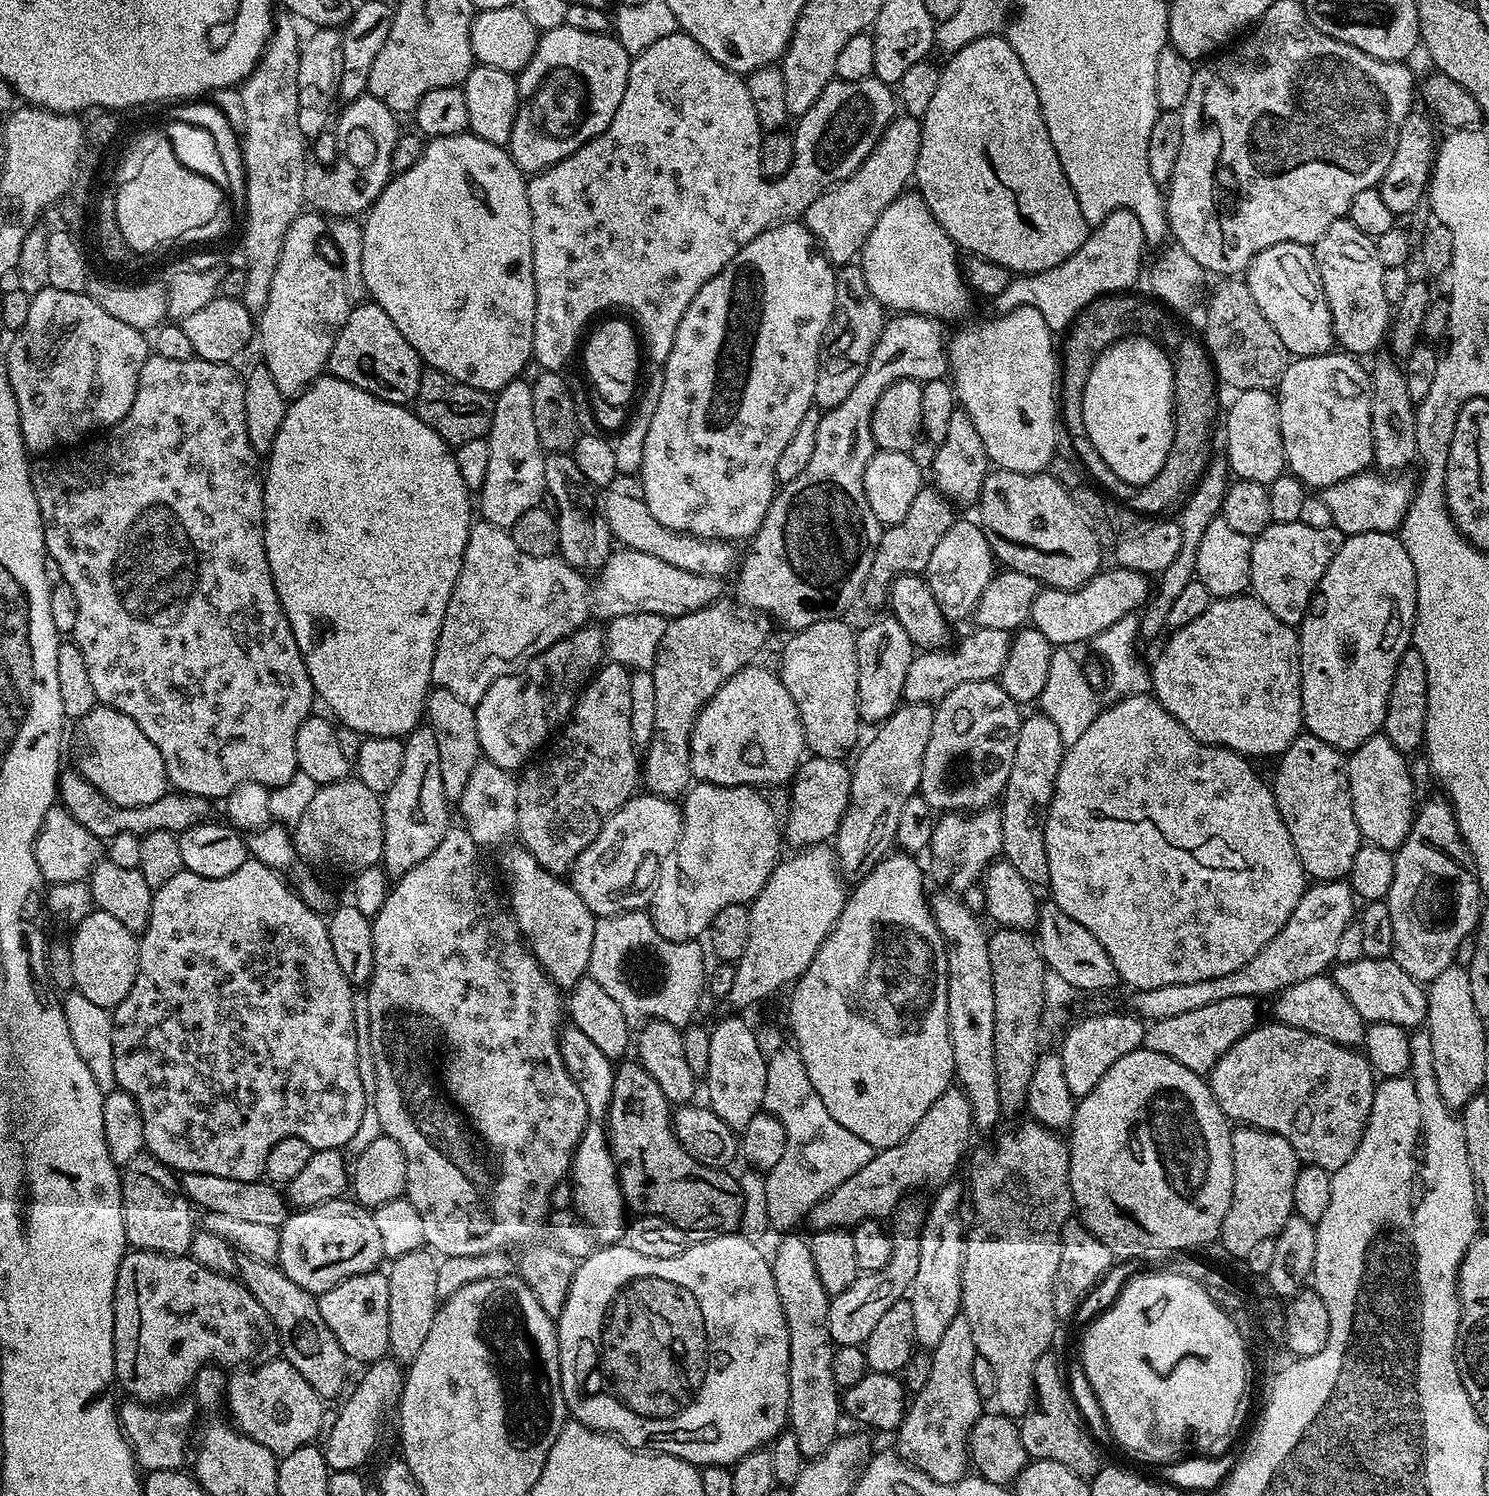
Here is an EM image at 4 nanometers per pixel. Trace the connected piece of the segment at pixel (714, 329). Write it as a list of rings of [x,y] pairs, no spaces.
[[[785,222],[766,229],[746,242],[746,246],[742,246],[742,250],[730,258],[728,265],[714,274],[714,278],[710,278],[710,282],[706,282],[698,294],[694,294],[694,302],[686,306],[686,314],[682,314],[682,322],[678,322],[678,334],[674,334],[674,346],[662,366],[662,398],[658,398],[658,410],[650,422],[650,430],[646,430],[646,446],[642,446],[642,462],[638,473],[643,502],[650,514],[662,522],[662,526],[675,532],[687,532],[703,540],[729,542],[747,541],[762,526],[778,491],[778,458],[790,438],[794,438],[794,430],[798,430],[802,418],[806,418],[814,406],[820,349],[824,347],[824,335],[828,332],[836,305],[836,273],[832,261],[818,251],[816,239],[809,228],[803,222]]]

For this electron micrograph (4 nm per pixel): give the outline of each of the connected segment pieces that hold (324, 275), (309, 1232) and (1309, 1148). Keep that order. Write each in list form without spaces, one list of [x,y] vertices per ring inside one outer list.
[[[310,210],[301,212],[287,228],[279,252],[278,266],[275,267],[274,279],[270,284],[270,295],[266,306],[258,318],[258,344],[265,355],[262,360],[265,368],[273,375],[274,384],[287,400],[295,399],[327,367],[334,342],[350,311],[348,287],[344,284],[343,271],[320,252],[316,241],[327,233],[327,221]]]
[[[352,1198],[331,1200],[322,1202],[313,1208],[301,1208],[293,1211],[279,1229],[280,1259],[278,1267],[286,1274],[286,1278],[290,1278],[290,1282],[302,1286],[302,1290],[313,1294],[330,1290],[334,1286],[346,1282],[346,1278],[377,1271],[381,1267],[380,1260],[385,1259],[382,1237],[378,1235],[378,1226],[374,1226],[372,1212],[356,1203]]]
[[[1257,1023],[1218,1058],[1207,1077],[1208,1087],[1229,1121],[1278,1134],[1290,1142],[1304,1164],[1322,1166],[1322,1170],[1334,1173],[1350,1162],[1358,1142],[1362,1142],[1378,1083],[1372,1066],[1363,1051],[1355,1047],[1335,1044],[1289,1024],[1264,1023]]]

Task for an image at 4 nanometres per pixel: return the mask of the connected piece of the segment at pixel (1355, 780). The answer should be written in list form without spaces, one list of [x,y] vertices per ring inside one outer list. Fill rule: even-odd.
[[[1383,734],[1371,736],[1347,757],[1348,789],[1361,837],[1374,846],[1389,850],[1401,848],[1412,829],[1417,807],[1416,788],[1412,785],[1409,757],[1392,745]]]

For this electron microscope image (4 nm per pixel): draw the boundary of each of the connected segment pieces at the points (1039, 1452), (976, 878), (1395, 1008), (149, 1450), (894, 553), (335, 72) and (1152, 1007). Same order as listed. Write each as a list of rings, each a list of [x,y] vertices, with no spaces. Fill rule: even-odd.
[[[1050,1350],[1038,1358],[1038,1366],[1034,1366],[1034,1390],[1036,1395],[1032,1397],[1032,1409],[1019,1421],[1022,1446],[1026,1446],[1029,1457],[1032,1460],[1049,1460],[1050,1462],[1062,1462],[1076,1476],[1091,1478],[1097,1476],[1102,1467],[1100,1452],[1095,1437],[1092,1436],[1087,1422],[1080,1416],[1078,1406],[1071,1397],[1071,1387],[1068,1384],[1069,1369],[1063,1364],[1055,1351]]]
[[[995,807],[974,812],[945,812],[934,826],[934,834],[926,849],[932,855],[932,872],[943,887],[953,894],[962,894],[964,905],[980,910],[984,905],[984,890],[978,886],[990,865],[995,864],[1004,851],[1002,818]]]
[[[1365,956],[1362,960],[1355,960],[1349,964],[1336,964],[1334,979],[1338,990],[1346,994],[1354,1010],[1368,1024],[1390,1022],[1394,1026],[1402,1026],[1409,1030],[1416,1030],[1428,1018],[1428,993],[1402,966],[1398,966],[1391,958],[1375,960]]]
[[[143,1402],[121,1403],[118,1411],[120,1414],[120,1429],[124,1432],[132,1452],[136,1455],[136,1463],[145,1473],[157,1472],[163,1468],[179,1469],[184,1460],[184,1451],[189,1451],[190,1440],[188,1444],[188,1431],[192,1428],[192,1419],[195,1418],[198,1408],[195,1403],[176,1404],[180,1402],[168,1402],[163,1406],[155,1404],[145,1404]]]
[[[934,486],[921,487],[906,518],[902,518],[902,522],[897,524],[887,525],[881,531],[870,574],[866,574],[862,600],[868,604],[887,605],[888,591],[892,589],[897,576],[920,574],[927,569],[930,554],[934,554],[934,546],[938,546],[942,534],[946,534],[946,530],[950,530],[950,526],[958,518],[957,513],[952,513],[952,508],[954,509],[953,501]]]
[[[316,28],[300,45],[298,58],[298,130],[302,130],[305,141],[318,138],[329,127],[328,119],[333,119],[332,107],[338,104],[340,79],[342,78],[342,35],[334,28]]]
[[[1344,880],[1313,883],[1305,887],[1286,926],[1282,926],[1282,930],[1278,930],[1278,934],[1274,934],[1274,938],[1270,938],[1270,942],[1258,950],[1258,954],[1246,962],[1246,966],[1238,966],[1238,970],[1222,974],[1222,978],[1206,978],[1206,982],[1178,982],[1145,992],[1137,991],[1130,1005],[1131,1011],[1145,1022],[1174,1018],[1177,1014],[1186,1014],[1226,998],[1270,998],[1292,984],[1306,982],[1306,978],[1325,975],[1336,964],[1338,941],[1346,926],[1353,923],[1357,912],[1358,900],[1351,883]]]

